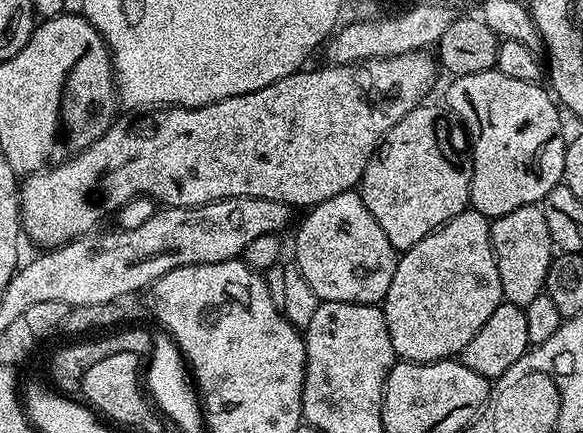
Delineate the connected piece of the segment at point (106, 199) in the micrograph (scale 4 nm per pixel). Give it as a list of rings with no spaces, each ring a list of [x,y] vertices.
[[[429,54],[371,58],[348,66],[323,64],[317,70],[305,69],[261,90],[214,104],[148,108],[133,113],[133,118],[117,117],[110,129],[86,149],[49,165],[47,170],[27,175],[19,183],[23,233],[27,241],[29,238],[37,242],[40,248],[64,246],[95,231],[107,210],[116,210],[144,193],[168,208],[205,206],[223,198],[261,198],[285,202],[290,208],[311,208],[322,200],[330,200],[330,196],[356,190],[366,164],[390,128],[421,105],[431,92],[438,62]]]

